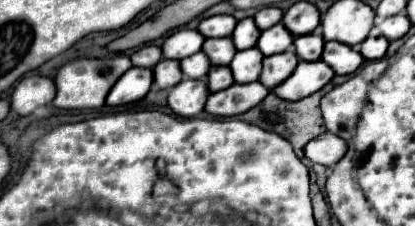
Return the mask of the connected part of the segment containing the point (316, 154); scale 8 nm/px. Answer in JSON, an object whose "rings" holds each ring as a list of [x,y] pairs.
{"rings":[[[329,131],[305,145],[305,157],[313,163],[321,163],[327,167],[333,167],[345,153],[347,143]]]}

